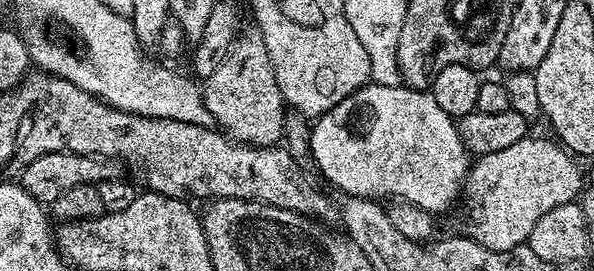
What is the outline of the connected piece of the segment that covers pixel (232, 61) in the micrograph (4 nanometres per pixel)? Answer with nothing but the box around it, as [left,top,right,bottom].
[203,31,286,148]

